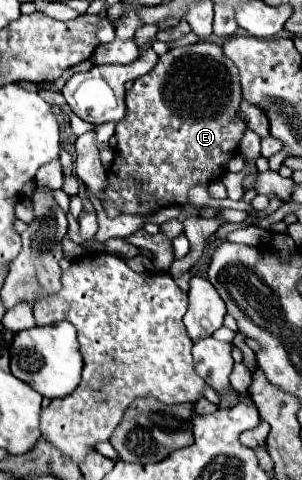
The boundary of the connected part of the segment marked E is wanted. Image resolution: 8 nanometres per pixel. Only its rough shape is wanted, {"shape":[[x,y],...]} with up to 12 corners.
{"shape":[[212,41],[134,79],[106,199],[154,215],[236,155],[238,69]]}

